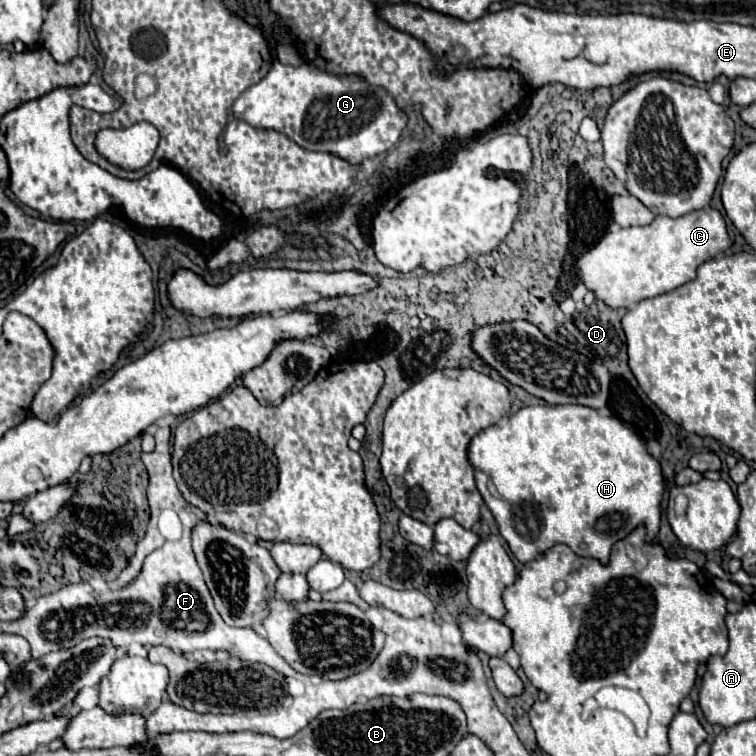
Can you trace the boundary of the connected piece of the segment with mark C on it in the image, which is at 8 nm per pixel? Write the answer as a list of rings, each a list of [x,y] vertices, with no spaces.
[[[696,210],[680,218],[656,216],[648,226],[620,228],[611,223],[602,239],[578,256],[574,268],[578,282],[596,294],[610,308],[630,308],[632,304],[676,290],[696,278],[696,268],[730,248],[724,218],[718,210]]]

